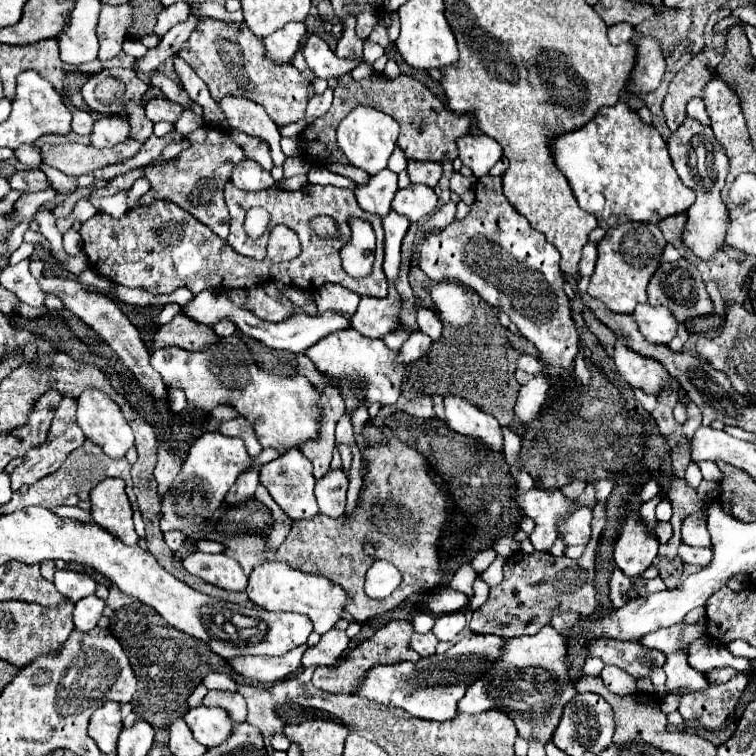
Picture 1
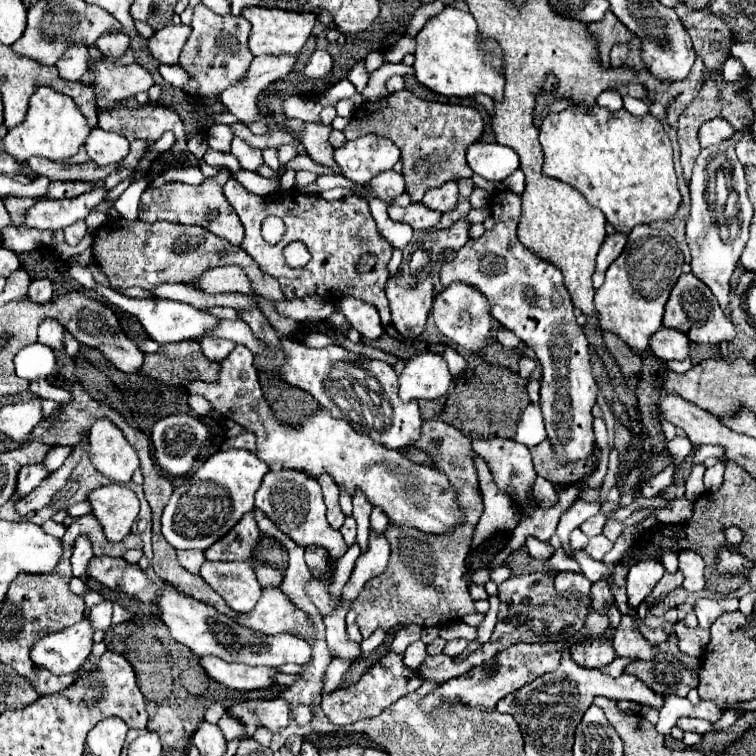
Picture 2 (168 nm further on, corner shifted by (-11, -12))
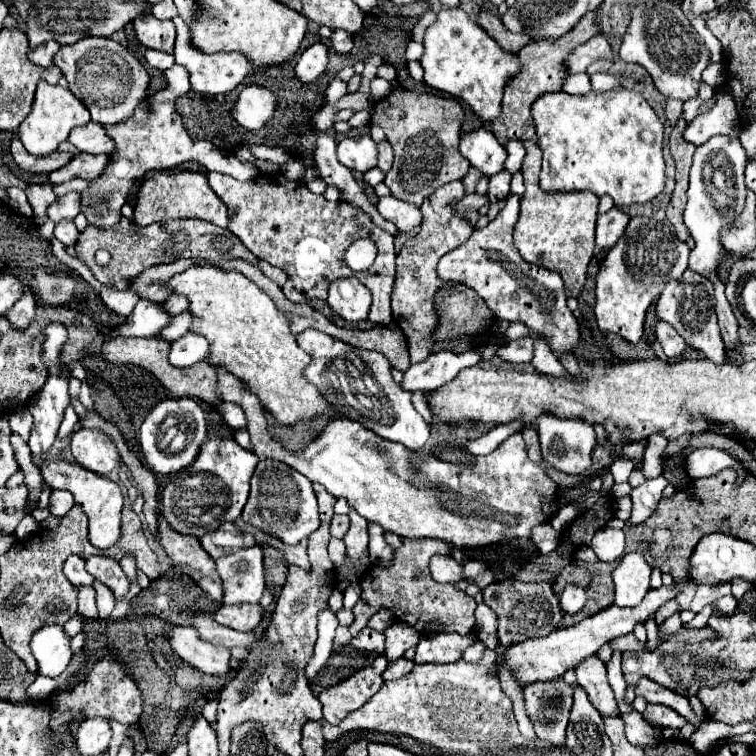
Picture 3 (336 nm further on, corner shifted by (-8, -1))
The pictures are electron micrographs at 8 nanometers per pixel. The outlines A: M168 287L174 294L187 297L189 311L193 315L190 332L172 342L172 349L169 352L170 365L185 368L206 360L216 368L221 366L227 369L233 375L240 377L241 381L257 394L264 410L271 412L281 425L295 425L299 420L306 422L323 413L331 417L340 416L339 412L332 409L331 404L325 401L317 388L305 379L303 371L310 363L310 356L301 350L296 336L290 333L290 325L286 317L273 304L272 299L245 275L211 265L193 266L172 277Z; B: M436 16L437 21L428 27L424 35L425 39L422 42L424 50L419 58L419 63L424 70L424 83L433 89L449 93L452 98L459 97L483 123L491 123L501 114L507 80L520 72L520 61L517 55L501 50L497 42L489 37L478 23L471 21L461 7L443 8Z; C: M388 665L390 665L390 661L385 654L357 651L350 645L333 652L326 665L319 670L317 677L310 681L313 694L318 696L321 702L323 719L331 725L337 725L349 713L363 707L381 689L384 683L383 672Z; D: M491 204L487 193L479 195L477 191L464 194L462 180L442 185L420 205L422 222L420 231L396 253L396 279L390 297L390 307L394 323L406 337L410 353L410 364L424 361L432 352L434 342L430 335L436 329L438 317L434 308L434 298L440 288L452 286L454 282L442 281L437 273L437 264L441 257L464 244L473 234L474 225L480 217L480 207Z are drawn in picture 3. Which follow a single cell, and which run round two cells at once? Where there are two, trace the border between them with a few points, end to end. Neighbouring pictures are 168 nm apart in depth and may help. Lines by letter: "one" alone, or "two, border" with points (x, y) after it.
A: two, border (190, 332), (200, 333), (208, 340), (209, 352), (206, 360)
B: one
C: two, border (378, 656), (347, 678), (327, 686), (318, 696)
D: two, border (464, 194), (456, 207), (473, 226)

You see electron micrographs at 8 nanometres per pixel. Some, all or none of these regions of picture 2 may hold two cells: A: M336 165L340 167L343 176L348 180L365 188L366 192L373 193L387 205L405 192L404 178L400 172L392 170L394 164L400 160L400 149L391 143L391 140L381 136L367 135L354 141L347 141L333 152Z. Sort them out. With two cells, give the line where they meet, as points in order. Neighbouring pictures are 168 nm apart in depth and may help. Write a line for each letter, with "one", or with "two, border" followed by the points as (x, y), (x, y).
A: two, border (391, 169), (380, 171), (362, 186)

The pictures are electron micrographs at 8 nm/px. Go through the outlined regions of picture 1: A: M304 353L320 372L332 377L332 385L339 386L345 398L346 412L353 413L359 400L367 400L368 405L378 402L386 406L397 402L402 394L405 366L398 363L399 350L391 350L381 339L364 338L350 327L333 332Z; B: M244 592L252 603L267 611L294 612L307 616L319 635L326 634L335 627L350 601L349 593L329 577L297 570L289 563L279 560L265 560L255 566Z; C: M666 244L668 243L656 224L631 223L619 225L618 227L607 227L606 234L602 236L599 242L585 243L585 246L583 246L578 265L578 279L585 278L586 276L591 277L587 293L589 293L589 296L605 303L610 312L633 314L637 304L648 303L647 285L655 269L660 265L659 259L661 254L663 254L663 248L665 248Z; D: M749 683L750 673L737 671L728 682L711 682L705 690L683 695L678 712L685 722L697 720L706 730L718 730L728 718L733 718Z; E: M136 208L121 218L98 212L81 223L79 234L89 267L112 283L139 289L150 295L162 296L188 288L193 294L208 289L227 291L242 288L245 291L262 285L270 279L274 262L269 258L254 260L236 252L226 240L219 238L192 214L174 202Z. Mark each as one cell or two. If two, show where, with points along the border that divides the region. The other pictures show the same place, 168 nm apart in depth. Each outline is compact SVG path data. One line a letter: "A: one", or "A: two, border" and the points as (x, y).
A: one
B: one
C: two, border (596, 243), (597, 256), (590, 276)
D: one
E: one

